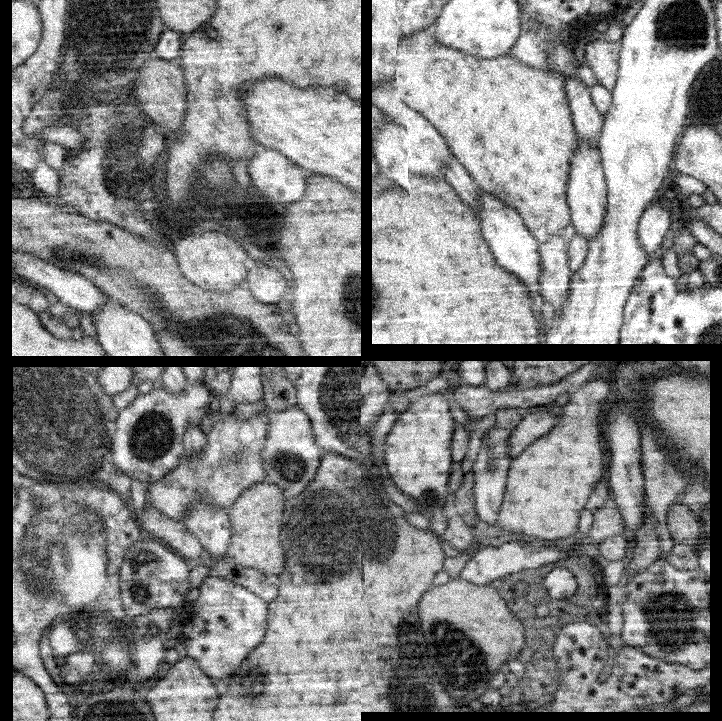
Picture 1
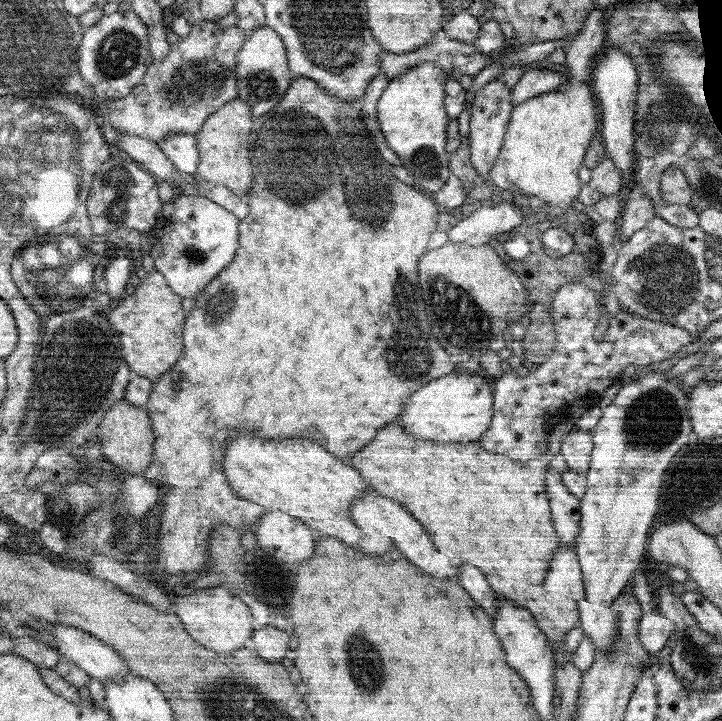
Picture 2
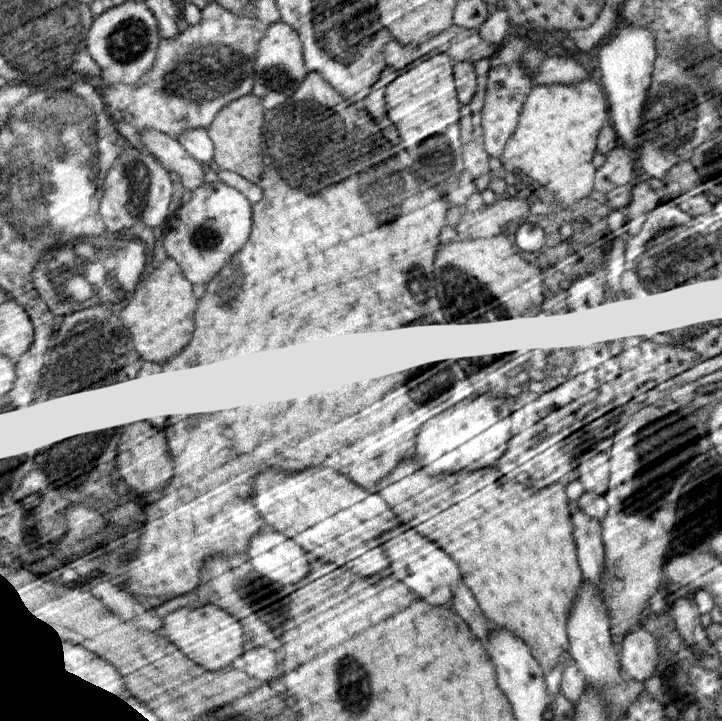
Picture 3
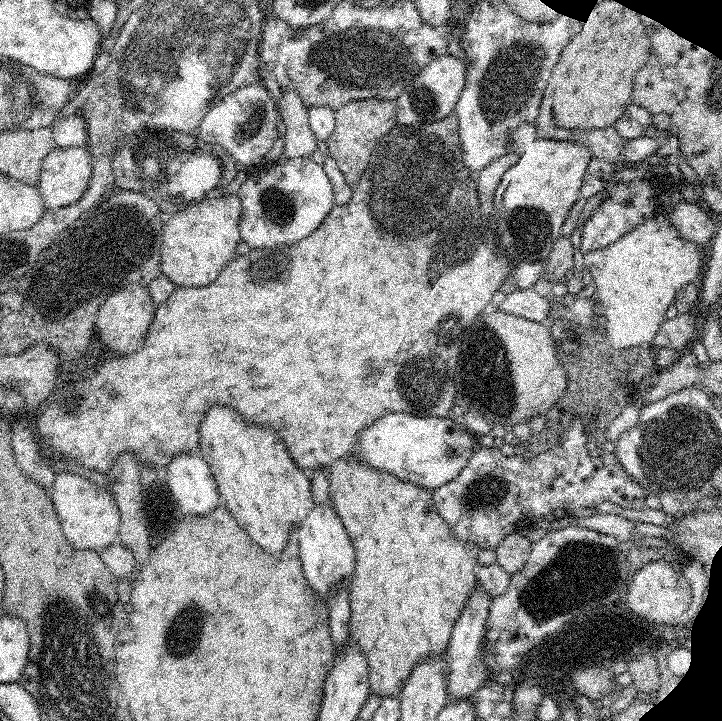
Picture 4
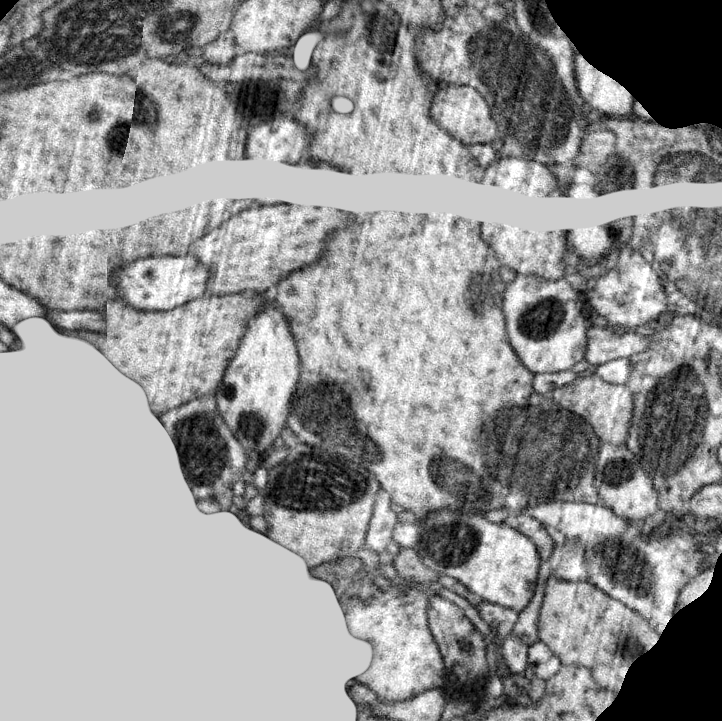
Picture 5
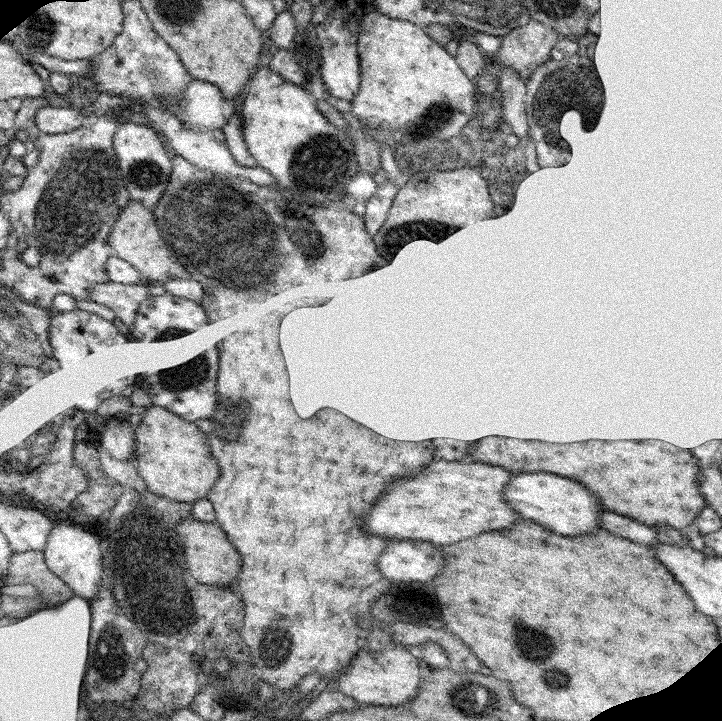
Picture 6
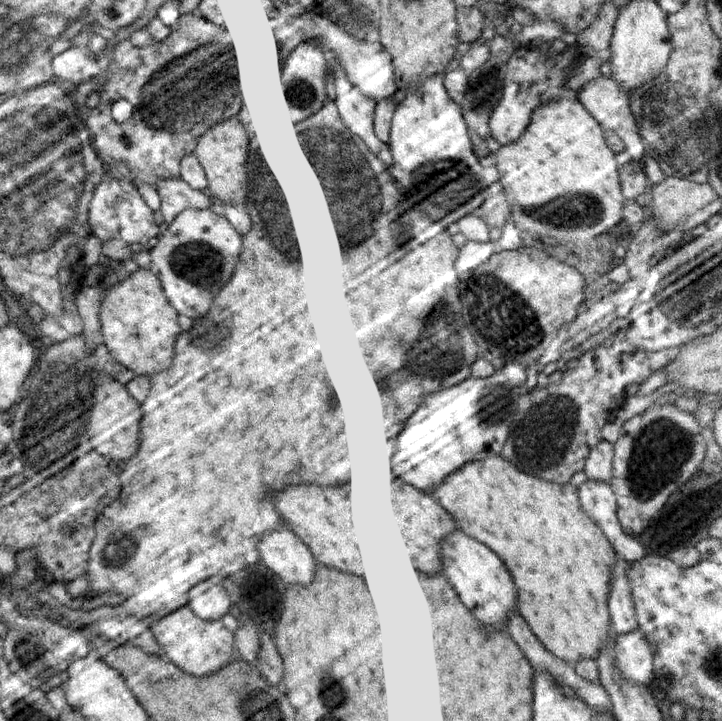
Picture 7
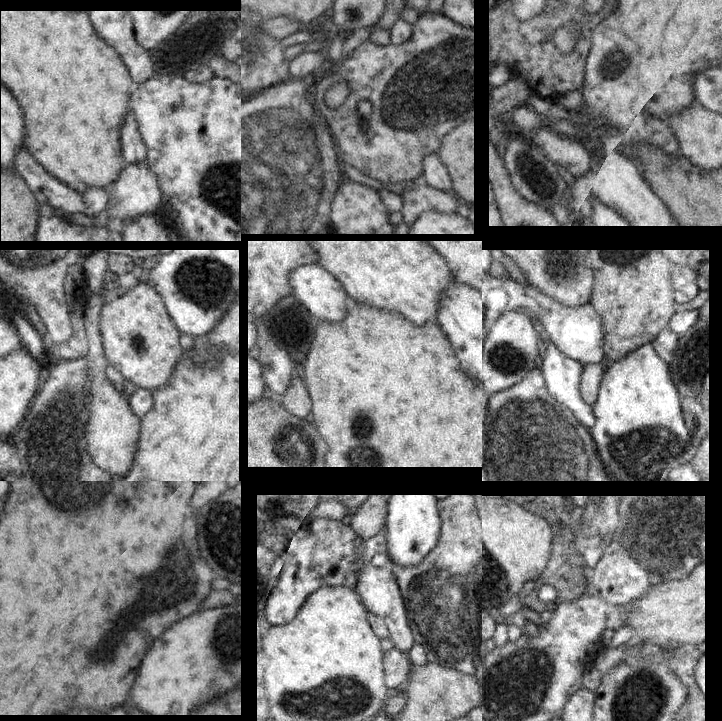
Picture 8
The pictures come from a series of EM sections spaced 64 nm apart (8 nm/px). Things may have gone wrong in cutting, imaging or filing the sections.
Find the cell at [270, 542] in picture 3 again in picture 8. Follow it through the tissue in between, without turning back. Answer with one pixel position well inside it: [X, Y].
[315, 288]

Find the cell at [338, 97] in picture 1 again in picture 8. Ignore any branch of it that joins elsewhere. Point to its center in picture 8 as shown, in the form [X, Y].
[380, 265]

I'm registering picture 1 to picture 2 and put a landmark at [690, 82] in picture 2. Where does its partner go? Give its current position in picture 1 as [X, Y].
[692, 424]

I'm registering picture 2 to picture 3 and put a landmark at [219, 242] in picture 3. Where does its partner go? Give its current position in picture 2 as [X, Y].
[207, 260]

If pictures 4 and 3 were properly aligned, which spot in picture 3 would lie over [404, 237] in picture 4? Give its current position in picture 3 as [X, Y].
[329, 198]

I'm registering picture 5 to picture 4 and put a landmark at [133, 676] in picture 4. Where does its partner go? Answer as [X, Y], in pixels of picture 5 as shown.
[98, 88]

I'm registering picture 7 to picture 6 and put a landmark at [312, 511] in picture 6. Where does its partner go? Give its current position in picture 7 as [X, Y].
[230, 450]

